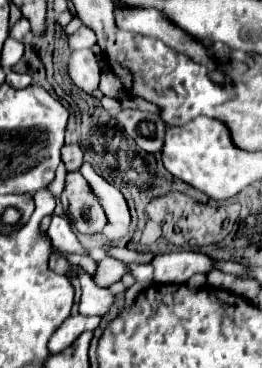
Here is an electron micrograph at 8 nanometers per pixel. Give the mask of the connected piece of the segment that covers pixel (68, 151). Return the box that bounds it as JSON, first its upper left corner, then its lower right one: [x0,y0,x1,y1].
[62,146,84,170]

